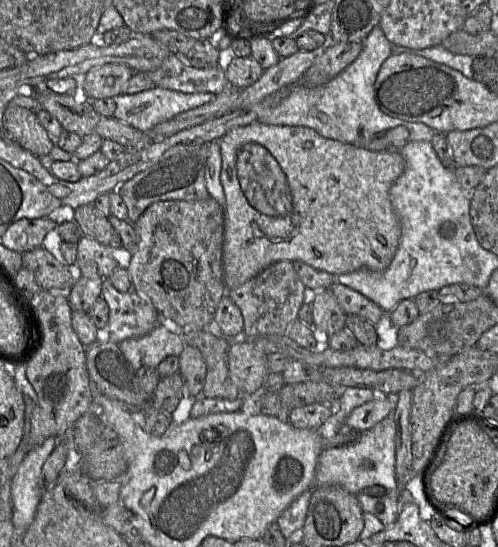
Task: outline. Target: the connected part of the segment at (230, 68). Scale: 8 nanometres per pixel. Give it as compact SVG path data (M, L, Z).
M231 47L224 50L225 72L228 80L228 85L238 89L244 89L255 82L263 75L264 69L252 57L229 57L228 52Z

